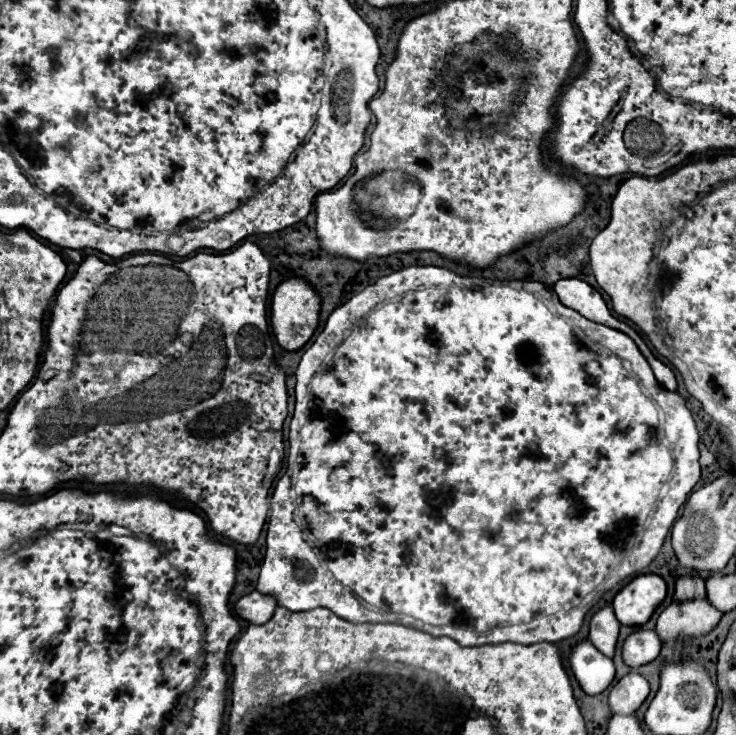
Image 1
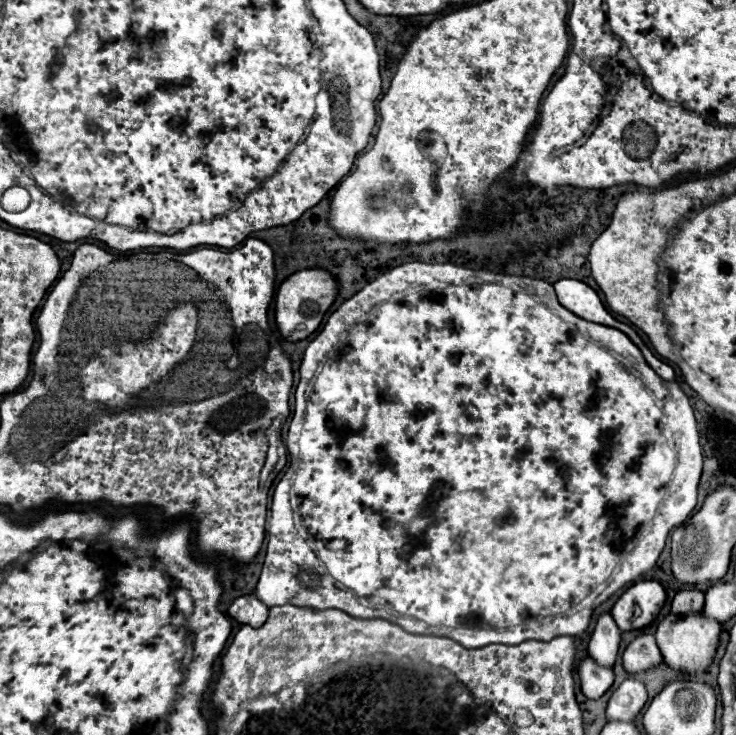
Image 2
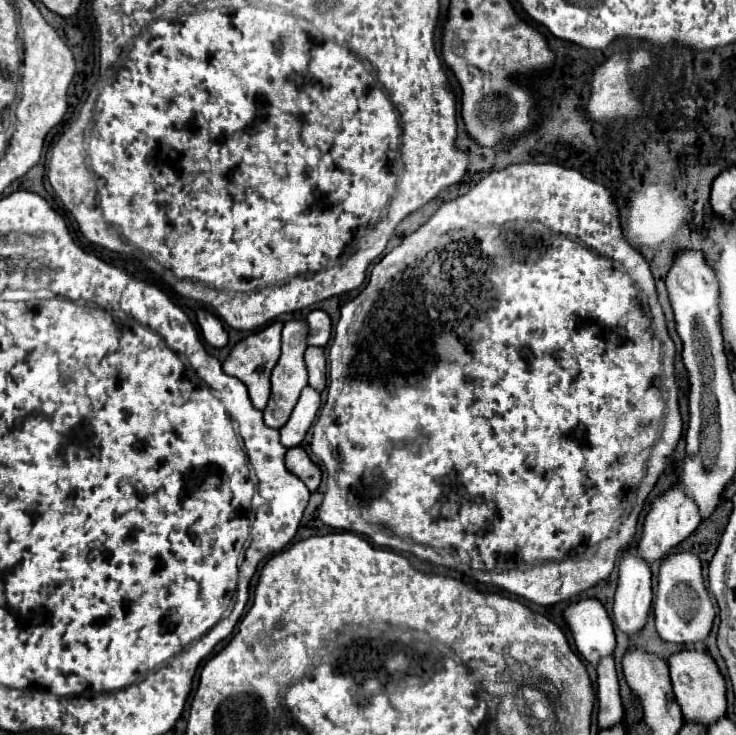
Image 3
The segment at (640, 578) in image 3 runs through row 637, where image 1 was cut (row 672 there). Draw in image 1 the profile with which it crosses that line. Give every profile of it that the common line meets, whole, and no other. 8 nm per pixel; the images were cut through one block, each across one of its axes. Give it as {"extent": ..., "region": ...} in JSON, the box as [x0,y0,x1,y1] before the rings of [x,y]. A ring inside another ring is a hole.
{"extent":[610,674,650,714],"region":[[[626,674],[610,692],[610,708],[614,714],[634,714],[650,692],[648,682],[640,674]]]}

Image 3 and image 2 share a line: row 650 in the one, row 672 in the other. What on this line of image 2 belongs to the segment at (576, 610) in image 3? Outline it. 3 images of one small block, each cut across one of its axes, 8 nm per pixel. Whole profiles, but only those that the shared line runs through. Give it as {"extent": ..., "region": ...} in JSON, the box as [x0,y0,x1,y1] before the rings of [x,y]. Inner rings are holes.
{"extent":[578,658,614,700],"region":[[[592,658],[582,660],[578,674],[582,682],[582,694],[590,700],[602,698],[608,692],[608,688],[614,684],[614,672],[598,666]]]}

